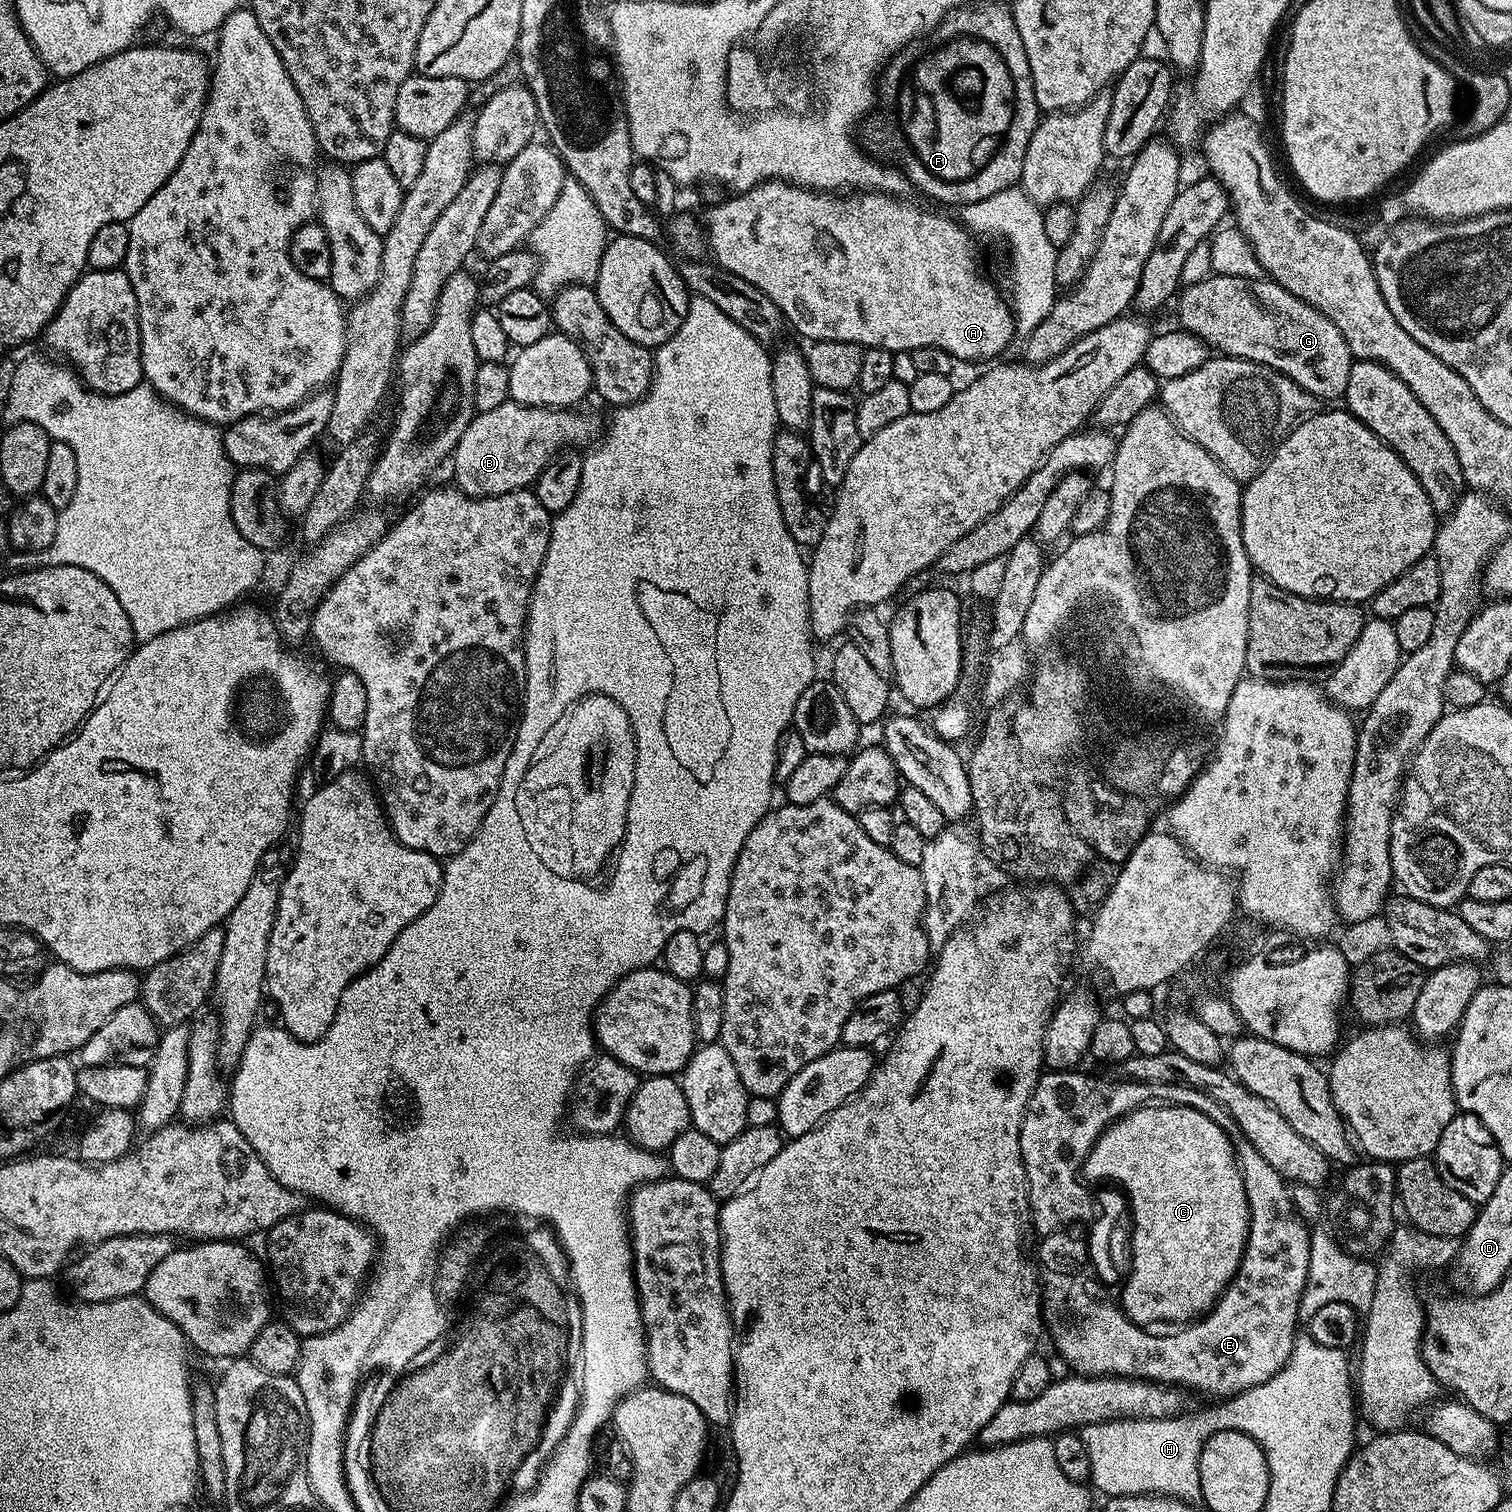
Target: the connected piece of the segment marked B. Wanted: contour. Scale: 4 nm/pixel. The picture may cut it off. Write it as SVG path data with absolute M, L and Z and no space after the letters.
M509 402L494 406L494 410L476 412L450 457L452 472L456 475L455 487L479 498L535 485L553 456L561 450L580 446L576 444L587 445L597 435L591 418L576 411L580 410L531 408Z

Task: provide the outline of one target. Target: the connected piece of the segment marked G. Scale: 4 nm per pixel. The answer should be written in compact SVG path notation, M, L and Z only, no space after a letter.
M1210 274L1202 282L1187 285L1179 293L1175 304L1176 316L1180 319L1179 327L1202 338L1209 349L1225 356L1237 356L1240 360L1270 366L1276 372L1289 376L1294 383L1302 386L1302 390L1315 396L1317 401L1343 397L1354 357L1346 346L1346 338L1342 338L1342 330L1338 330L1338 326L1334 326L1326 314L1314 310L1314 306L1302 302L1302 298L1290 294L1290 290L1286 290L1277 280Z

